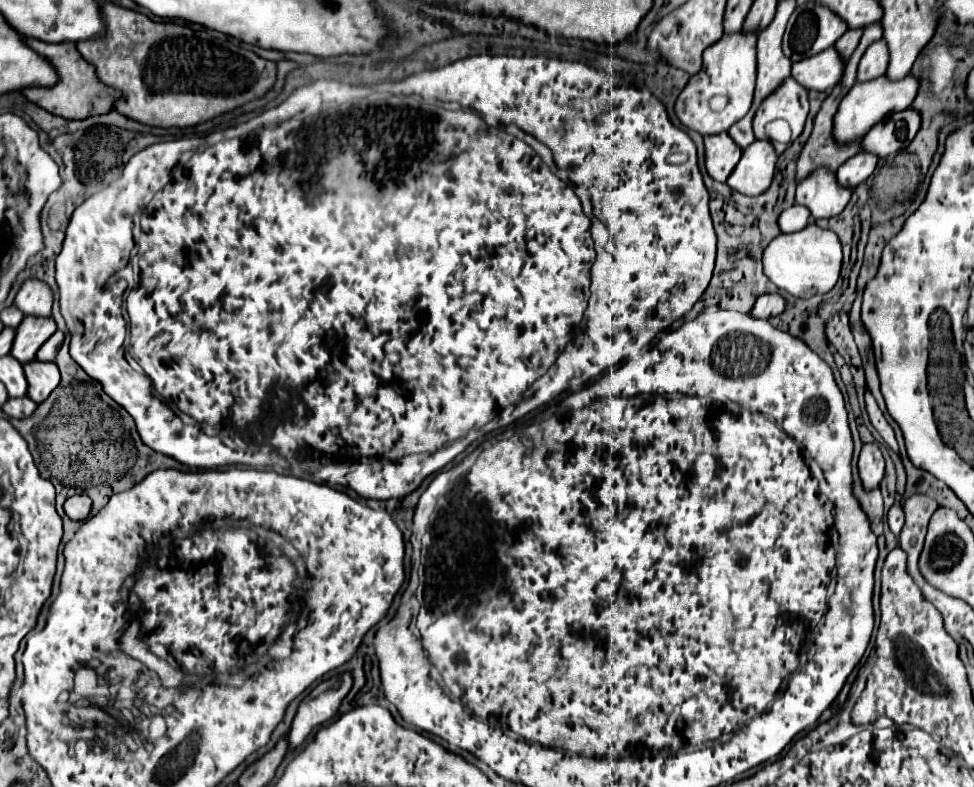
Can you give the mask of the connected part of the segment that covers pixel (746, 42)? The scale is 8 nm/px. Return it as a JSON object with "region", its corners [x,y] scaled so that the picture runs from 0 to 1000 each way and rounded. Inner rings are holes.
{"region":[[[755,42],[748,47],[742,44],[734,57],[724,62],[722,85],[718,93],[709,95],[707,105],[693,128],[693,144],[705,164],[720,172],[742,169],[769,141],[775,116],[775,52],[777,44],[773,42]],[[732,123],[742,123],[744,133],[740,139],[732,139]]]}

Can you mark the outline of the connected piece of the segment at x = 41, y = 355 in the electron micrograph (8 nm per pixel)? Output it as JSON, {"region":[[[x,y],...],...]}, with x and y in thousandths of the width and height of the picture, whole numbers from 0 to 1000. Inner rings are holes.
{"region":[[[56,421],[44,438],[42,438],[42,443],[38,446],[38,459],[56,459],[56,451],[59,451],[59,446],[61,446],[61,438],[63,438],[63,433],[65,433],[65,423],[63,421]]]}

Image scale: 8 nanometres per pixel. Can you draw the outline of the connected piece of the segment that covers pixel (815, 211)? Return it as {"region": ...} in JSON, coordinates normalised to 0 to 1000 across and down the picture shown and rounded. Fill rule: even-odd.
{"region":[[[839,215],[818,235],[816,258],[826,260],[833,268],[835,278],[851,278],[868,266],[872,250],[874,240],[866,240],[859,233],[857,220]]]}

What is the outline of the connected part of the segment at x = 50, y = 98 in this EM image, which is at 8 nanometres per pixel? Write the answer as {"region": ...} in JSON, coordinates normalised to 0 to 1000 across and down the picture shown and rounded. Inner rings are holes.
{"region":[[[26,50],[26,55],[36,67],[46,72],[54,83],[56,93],[61,95],[61,103],[54,111],[26,111],[24,121],[32,131],[38,131],[42,139],[46,139],[54,146],[61,146],[65,151],[87,151],[91,146],[104,146],[104,144],[110,144],[110,141],[116,139],[116,128],[122,121],[118,118],[118,113],[106,108],[98,98],[95,83],[91,83],[81,70],[81,65],[77,62],[77,55],[71,55],[71,52],[67,52],[67,55],[46,55],[46,52],[40,52],[40,50]]]}

